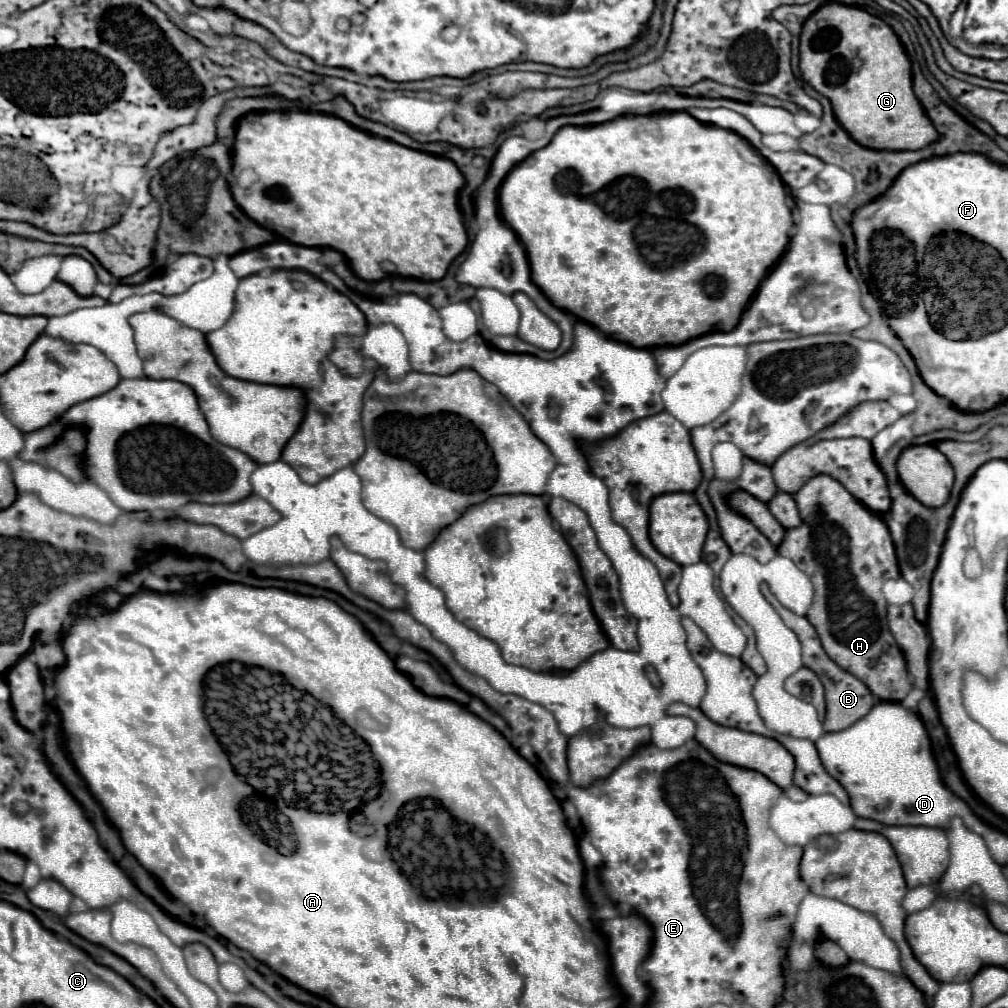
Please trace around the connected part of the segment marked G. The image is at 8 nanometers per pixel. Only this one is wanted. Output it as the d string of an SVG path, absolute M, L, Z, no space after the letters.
M829 1L803 23L799 53L801 77L831 101L839 125L855 143L867 149L915 151L935 141L935 127L913 93L911 63L883 19Z

